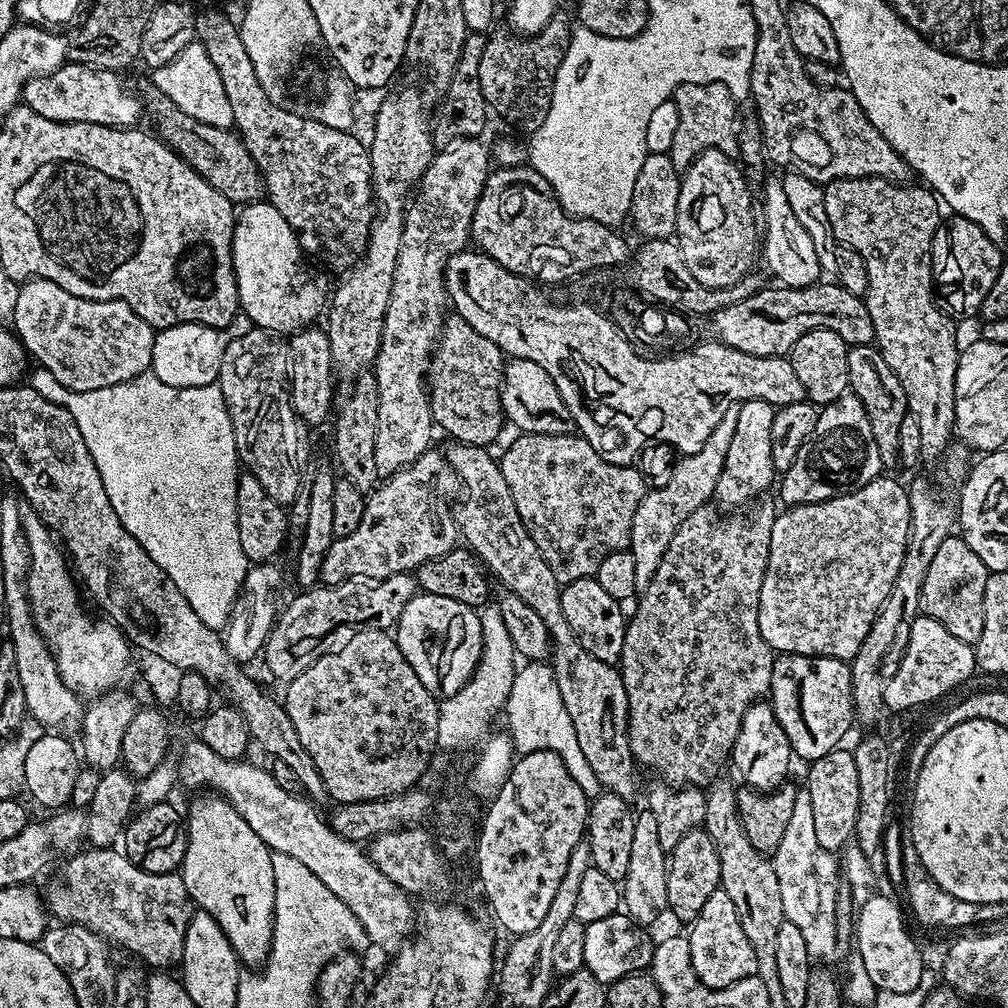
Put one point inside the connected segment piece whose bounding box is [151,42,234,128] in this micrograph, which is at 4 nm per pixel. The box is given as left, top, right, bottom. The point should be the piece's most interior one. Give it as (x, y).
(191, 81)

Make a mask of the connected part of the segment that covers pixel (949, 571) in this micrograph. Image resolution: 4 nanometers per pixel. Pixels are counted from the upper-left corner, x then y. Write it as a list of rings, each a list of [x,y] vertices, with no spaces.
[[[959,535],[945,538],[942,546],[934,553],[934,562],[926,570],[920,595],[920,611],[925,616],[934,618],[954,638],[973,646],[982,638],[982,622],[986,622],[986,582],[990,573],[988,567],[970,550],[970,546]]]

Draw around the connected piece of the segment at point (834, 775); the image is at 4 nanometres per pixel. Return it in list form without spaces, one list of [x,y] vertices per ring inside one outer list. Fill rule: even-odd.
[[[847,747],[836,748],[830,754],[811,761],[808,768],[806,791],[814,809],[814,830],[818,833],[818,846],[836,854],[855,837],[858,822],[858,766],[856,757]]]

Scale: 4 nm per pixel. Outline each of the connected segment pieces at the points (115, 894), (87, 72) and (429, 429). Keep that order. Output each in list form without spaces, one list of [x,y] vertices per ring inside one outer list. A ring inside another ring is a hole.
[[[89,847],[87,851],[77,851],[77,856],[64,868],[64,880],[56,880],[49,886],[46,891],[49,913],[65,925],[81,924],[108,942],[117,940],[122,947],[141,956],[136,958],[149,969],[168,970],[171,964],[179,965],[186,928],[194,911],[183,875],[147,872],[130,862],[120,850]]]
[[[65,62],[60,68],[43,76],[35,76],[24,84],[22,100],[34,114],[42,114],[42,118],[50,118],[54,122],[73,124],[101,124],[111,128],[131,128],[139,125],[142,104],[124,85],[119,71],[107,71],[89,68],[86,65]]]
[[[480,138],[459,140],[449,148],[439,149],[433,155],[424,177],[420,179],[414,199],[406,208],[402,250],[398,250],[396,263],[396,280],[390,290],[390,306],[382,322],[382,342],[378,346],[374,365],[378,386],[378,438],[374,444],[374,462],[378,462],[378,470],[384,478],[390,478],[394,473],[410,466],[423,452],[429,451],[431,445],[428,443],[432,440],[432,432],[434,433],[434,421],[432,407],[428,405],[426,373],[428,361],[432,359],[432,350],[440,339],[440,330],[450,308],[444,267],[450,257],[465,251],[470,244],[475,207],[478,206],[484,183],[490,173],[490,152],[484,142]]]

